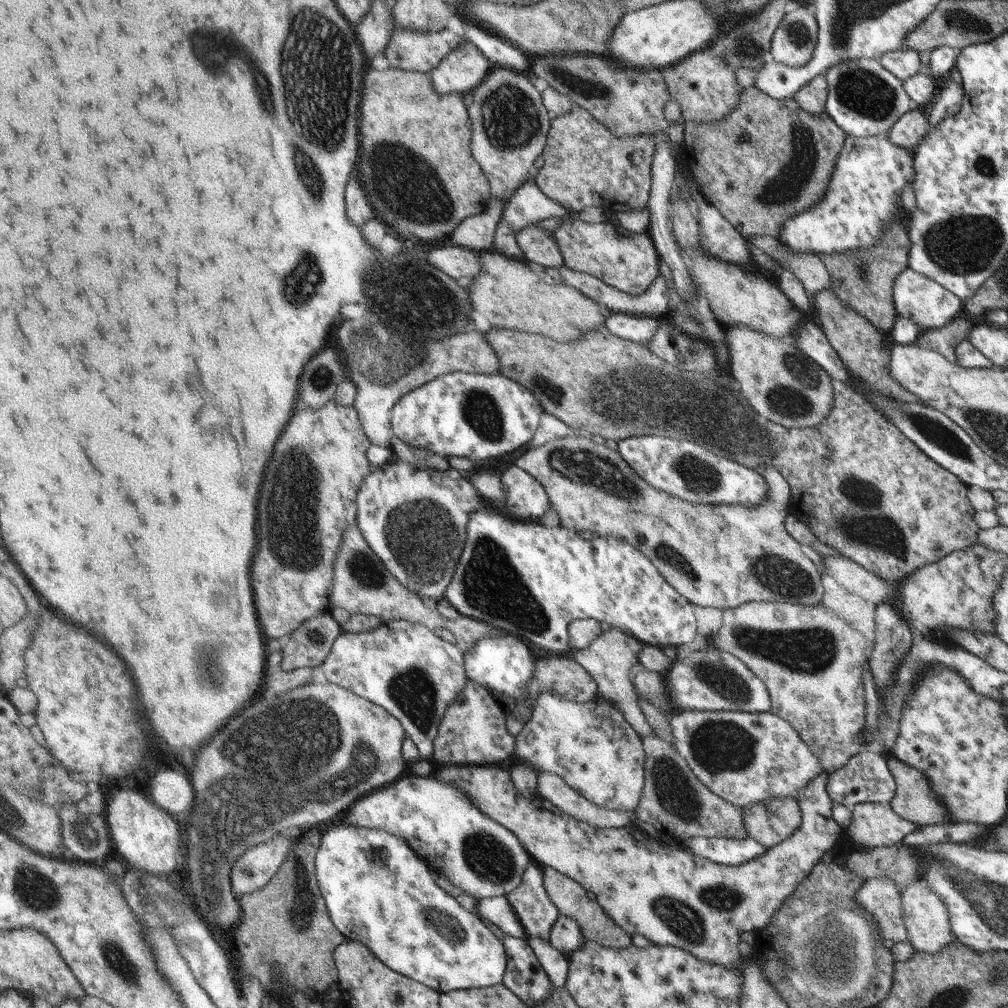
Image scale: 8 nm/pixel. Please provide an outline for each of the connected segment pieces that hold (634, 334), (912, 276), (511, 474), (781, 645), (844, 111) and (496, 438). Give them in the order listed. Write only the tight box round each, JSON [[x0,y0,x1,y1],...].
[[604,312,658,345],[893,268,964,334],[500,464,549,521],[711,601,868,774],[825,59,910,139],[391,373,546,462]]

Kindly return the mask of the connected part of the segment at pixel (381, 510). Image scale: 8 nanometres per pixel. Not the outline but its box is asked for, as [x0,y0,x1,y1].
[357,455,492,600]

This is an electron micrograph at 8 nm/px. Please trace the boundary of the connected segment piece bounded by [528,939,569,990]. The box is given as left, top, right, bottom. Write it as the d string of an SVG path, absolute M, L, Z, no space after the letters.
M528 939L534 954L538 957L539 963L548 975L553 988L562 989L567 981L568 965L567 958L563 953L558 952L548 941L540 939Z

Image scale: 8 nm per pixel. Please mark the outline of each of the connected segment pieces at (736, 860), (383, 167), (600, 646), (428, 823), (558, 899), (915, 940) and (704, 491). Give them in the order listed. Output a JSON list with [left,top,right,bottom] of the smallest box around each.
[[682,837,767,866],[358,67,491,242],[570,628,655,738],[332,758,530,899],[542,867,632,949],[902,879,956,953],[615,436,769,507]]

